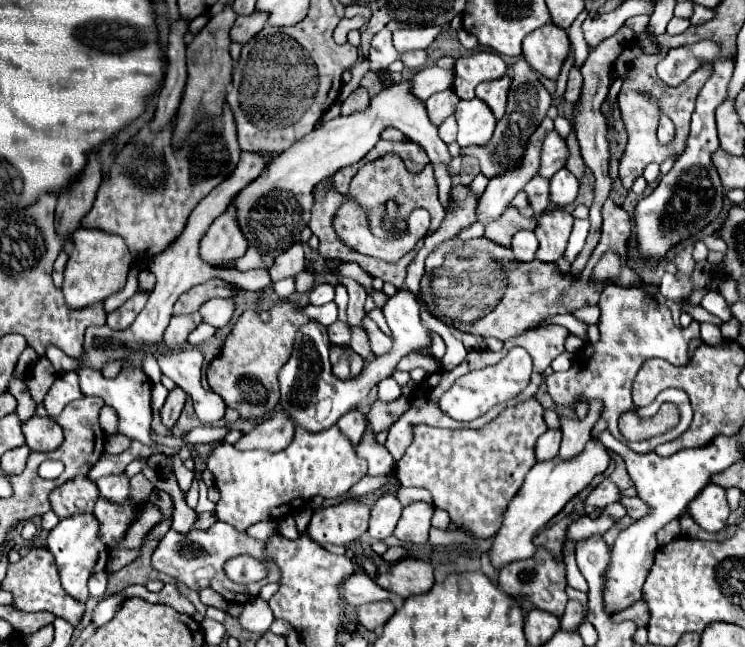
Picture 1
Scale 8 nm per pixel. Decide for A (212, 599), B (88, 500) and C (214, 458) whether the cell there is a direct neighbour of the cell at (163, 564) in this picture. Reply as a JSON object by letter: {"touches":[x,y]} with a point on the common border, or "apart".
{"A":{"touches":[216,592]},"B":"apart","C":{"touches":[231,525]}}

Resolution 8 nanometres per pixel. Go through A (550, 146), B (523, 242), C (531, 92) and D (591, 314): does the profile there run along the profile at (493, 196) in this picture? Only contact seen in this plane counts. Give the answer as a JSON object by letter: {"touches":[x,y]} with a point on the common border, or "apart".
{"A":{"touches":[540,150]},"B":"apart","C":{"touches":[523,153]},"D":"apart"}

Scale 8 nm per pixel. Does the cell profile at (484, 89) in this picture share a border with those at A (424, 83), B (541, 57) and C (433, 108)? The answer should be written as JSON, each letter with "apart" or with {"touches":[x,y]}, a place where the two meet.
{"A":"apart","B":"apart","C":"apart"}

